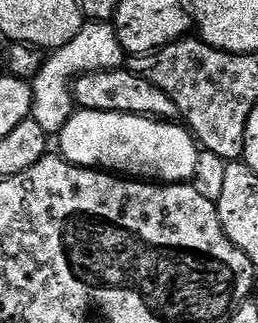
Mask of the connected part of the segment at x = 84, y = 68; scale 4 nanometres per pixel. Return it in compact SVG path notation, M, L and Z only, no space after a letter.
M86 23L69 44L54 51L44 61L37 77L32 79L32 119L48 134L59 133L75 111L72 82L83 74L118 69L124 63L123 58L125 51L110 23Z

